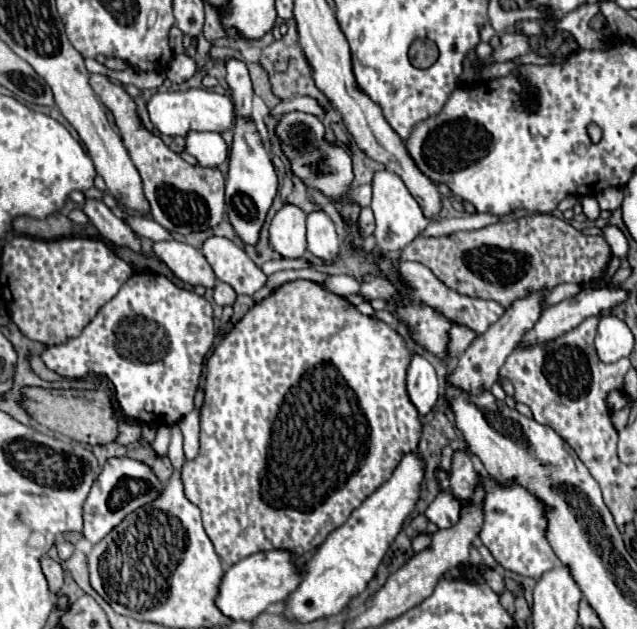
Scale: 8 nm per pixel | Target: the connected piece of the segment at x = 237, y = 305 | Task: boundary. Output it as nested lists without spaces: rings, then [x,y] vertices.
[[[238,295],[233,305],[234,313],[230,320],[231,323],[236,324],[254,304],[252,297]]]

